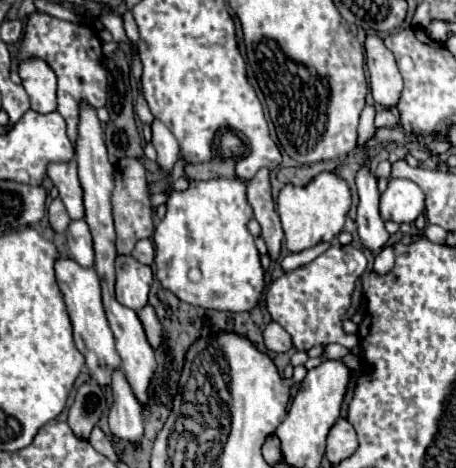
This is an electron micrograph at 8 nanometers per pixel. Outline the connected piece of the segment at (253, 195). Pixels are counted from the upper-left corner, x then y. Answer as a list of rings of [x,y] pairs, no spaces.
[[[261,168],[254,176],[253,181],[248,183],[246,197],[254,211],[256,221],[262,227],[262,237],[268,245],[268,253],[272,259],[278,259],[280,245],[282,245],[282,225],[280,217],[274,209],[272,193],[270,193],[270,177],[267,168]]]

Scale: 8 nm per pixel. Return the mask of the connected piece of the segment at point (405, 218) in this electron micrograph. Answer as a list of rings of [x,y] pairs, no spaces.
[[[390,179],[388,189],[380,197],[380,215],[384,221],[392,219],[396,223],[412,223],[424,211],[424,193],[410,179]]]

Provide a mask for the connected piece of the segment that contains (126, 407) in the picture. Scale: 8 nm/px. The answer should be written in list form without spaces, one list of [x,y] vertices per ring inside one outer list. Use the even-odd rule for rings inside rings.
[[[116,369],[112,373],[110,389],[114,397],[110,417],[108,417],[110,431],[120,439],[138,443],[144,431],[142,407],[140,403],[136,403],[136,395],[132,395],[132,387],[128,387],[128,379],[122,373],[122,369]]]

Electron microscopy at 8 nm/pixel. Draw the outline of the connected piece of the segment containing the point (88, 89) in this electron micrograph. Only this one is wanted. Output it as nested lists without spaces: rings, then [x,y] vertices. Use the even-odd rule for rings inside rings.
[[[34,13],[28,19],[26,35],[18,53],[18,61],[38,55],[42,57],[58,77],[58,113],[66,119],[68,137],[76,141],[76,125],[78,125],[78,103],[84,99],[94,107],[104,107],[106,103],[106,69],[100,65],[100,39],[96,31],[84,23],[72,25],[68,21],[56,19],[46,13]]]

